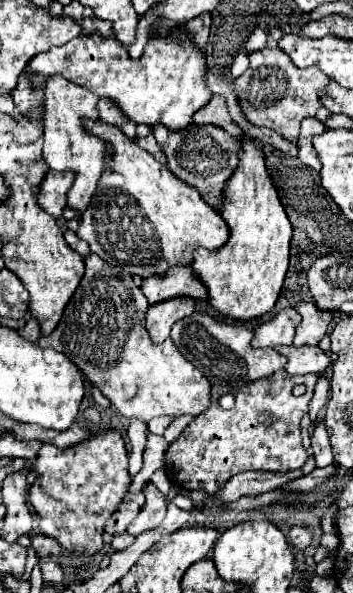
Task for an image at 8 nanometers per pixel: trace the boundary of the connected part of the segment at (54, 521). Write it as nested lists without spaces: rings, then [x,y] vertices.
[[[107,430],[101,436],[93,436],[83,444],[77,444],[67,450],[59,450],[53,444],[43,444],[41,454],[35,460],[35,472],[37,480],[31,484],[29,492],[29,502],[35,508],[39,516],[39,532],[55,538],[65,550],[71,552],[71,566],[73,568],[83,568],[83,556],[95,556],[97,552],[103,550],[103,526],[107,518],[117,510],[117,506],[123,502],[123,496],[129,492],[131,486],[131,476],[127,472],[127,450],[125,442],[119,432]]]

